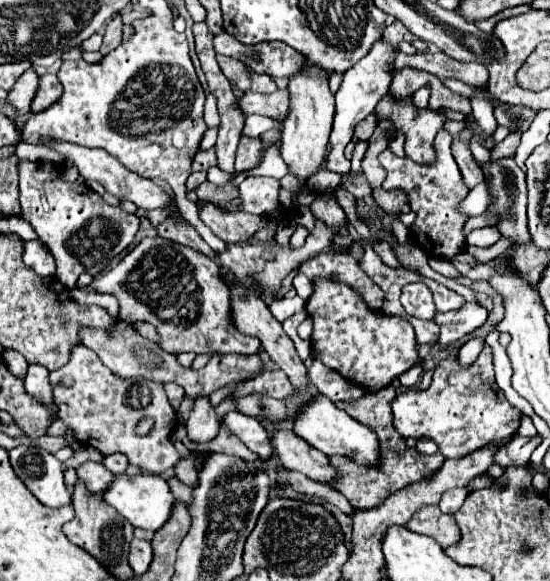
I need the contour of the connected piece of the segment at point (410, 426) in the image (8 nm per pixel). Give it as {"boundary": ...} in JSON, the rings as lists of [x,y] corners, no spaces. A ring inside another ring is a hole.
{"boundary":[[[488,344],[480,352],[480,356],[468,366],[458,362],[458,352],[450,352],[434,368],[434,380],[432,380],[430,388],[424,392],[406,390],[406,392],[398,394],[396,400],[392,402],[392,412],[394,412],[394,428],[402,434],[402,438],[416,438],[416,440],[430,438],[432,442],[436,442],[436,446],[444,454],[444,458],[462,458],[462,456],[468,456],[474,450],[490,446],[490,444],[502,446],[516,434],[520,420],[522,420],[522,412],[518,408],[514,408],[506,400],[504,392],[496,386],[494,370],[492,370],[492,350]]]}

